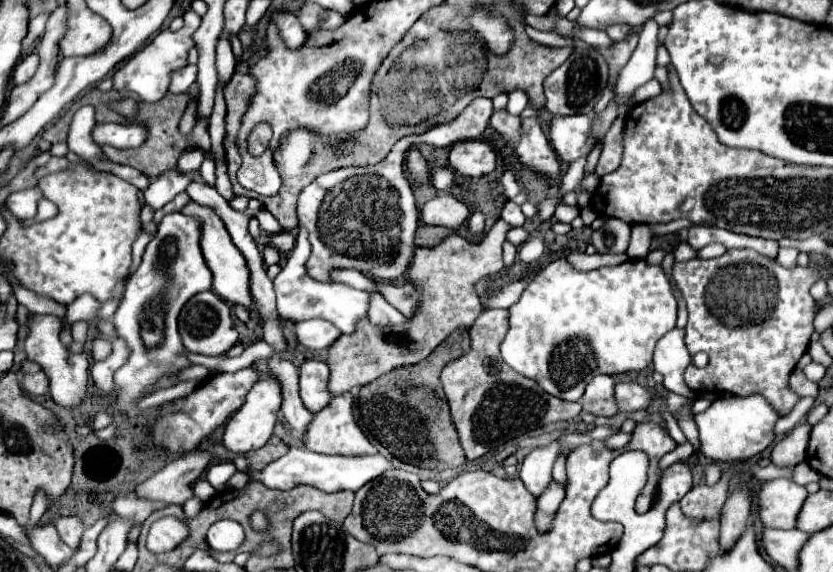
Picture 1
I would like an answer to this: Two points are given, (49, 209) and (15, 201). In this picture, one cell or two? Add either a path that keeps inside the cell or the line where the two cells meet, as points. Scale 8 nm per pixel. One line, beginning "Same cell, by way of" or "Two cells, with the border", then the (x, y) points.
Two cells, with the border (23, 222), (35, 218), (38, 210), (38, 201), (43, 199)

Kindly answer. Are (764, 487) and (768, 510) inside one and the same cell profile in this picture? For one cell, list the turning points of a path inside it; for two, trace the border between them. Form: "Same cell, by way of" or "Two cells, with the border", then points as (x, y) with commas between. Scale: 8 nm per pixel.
Same cell, by way of (777, 502)

